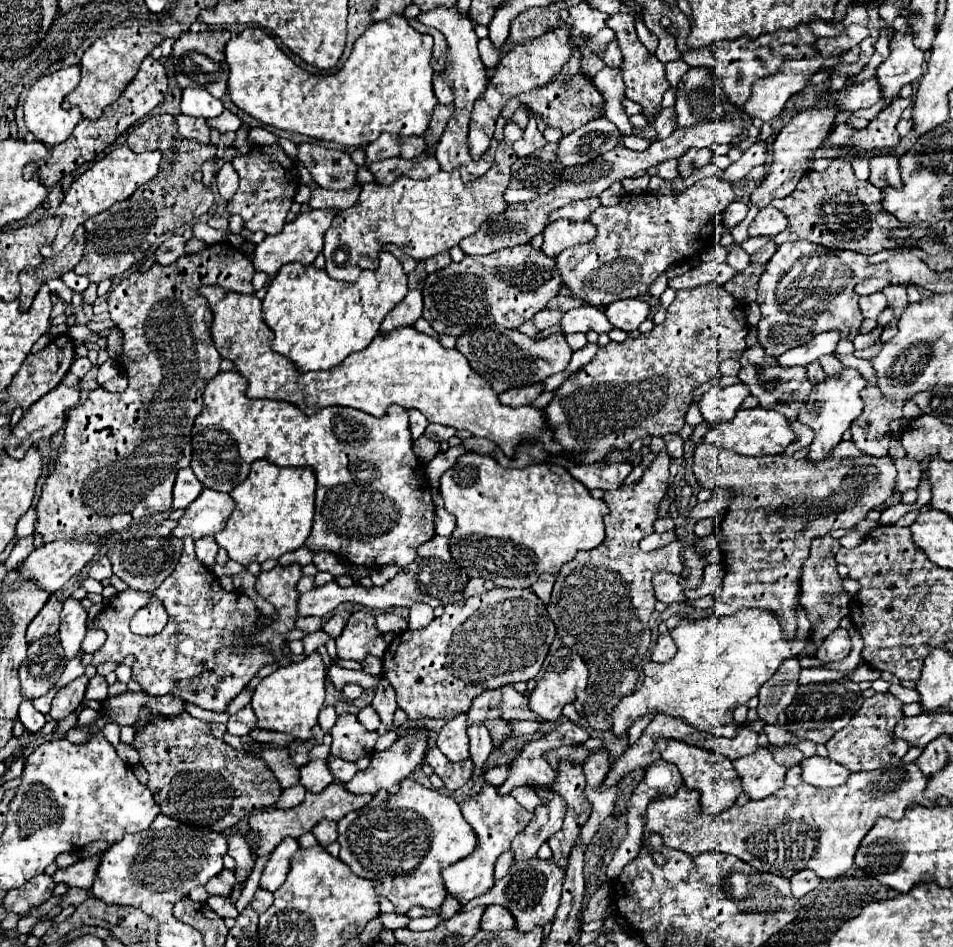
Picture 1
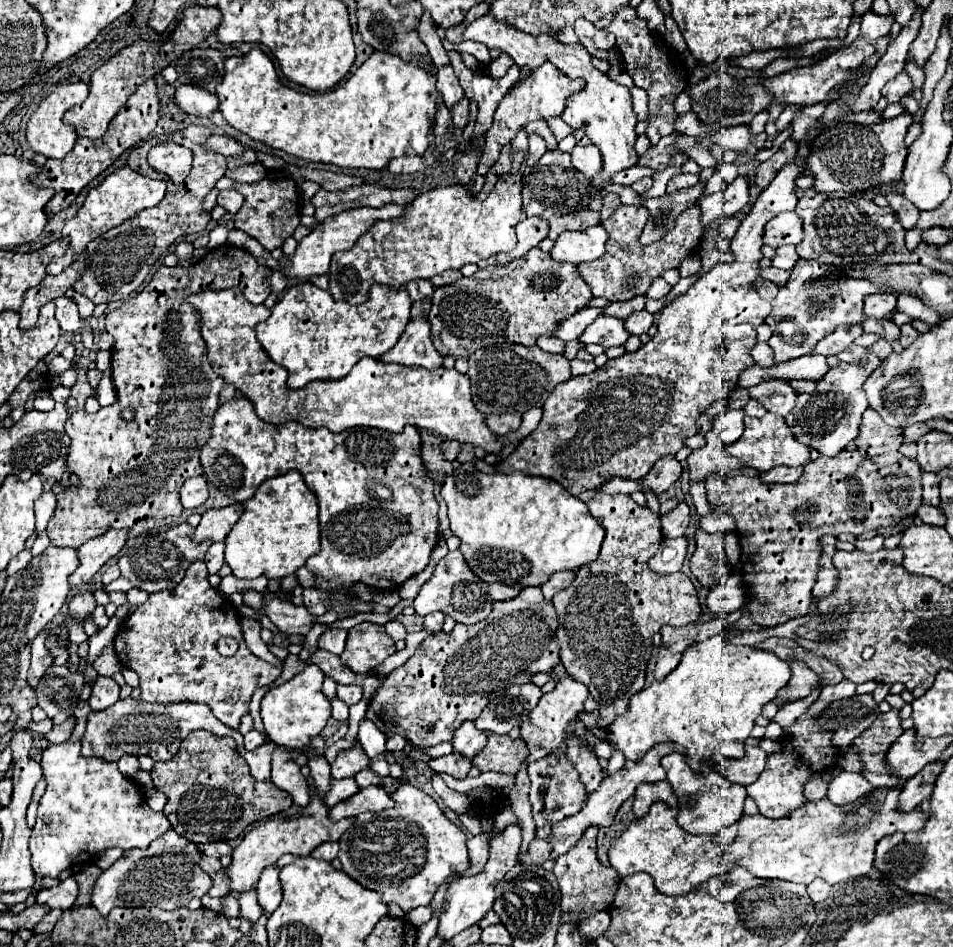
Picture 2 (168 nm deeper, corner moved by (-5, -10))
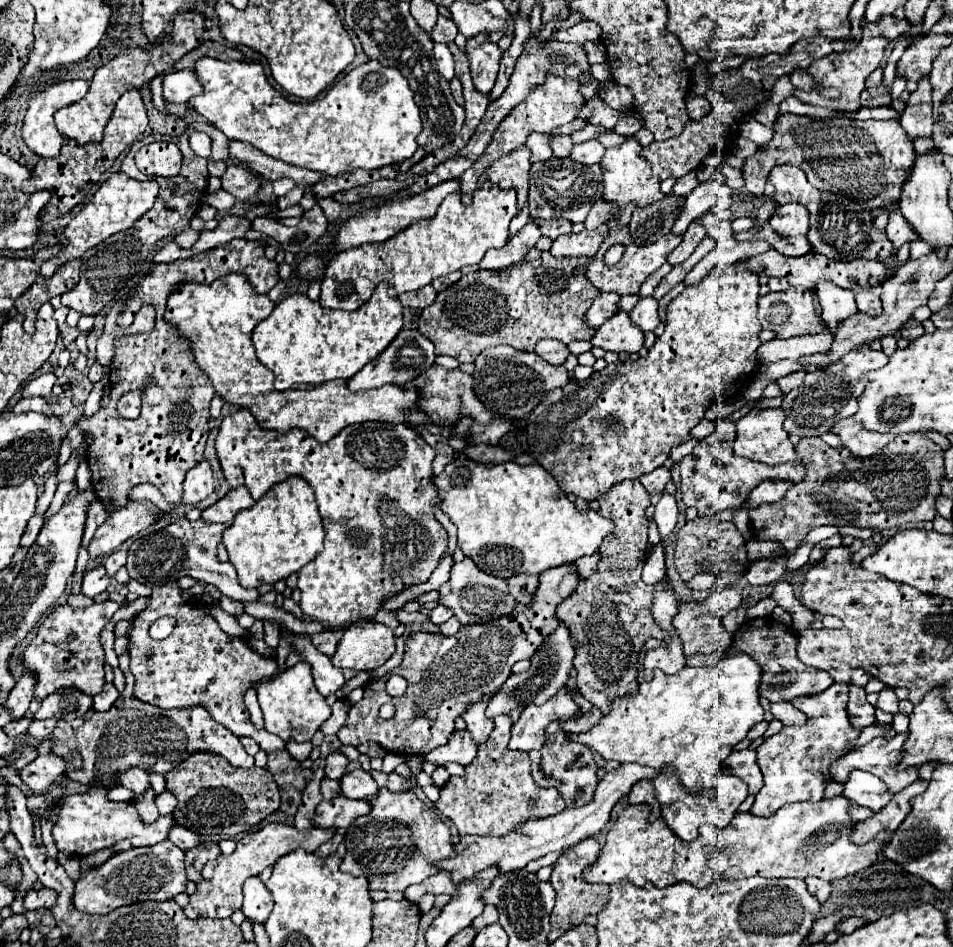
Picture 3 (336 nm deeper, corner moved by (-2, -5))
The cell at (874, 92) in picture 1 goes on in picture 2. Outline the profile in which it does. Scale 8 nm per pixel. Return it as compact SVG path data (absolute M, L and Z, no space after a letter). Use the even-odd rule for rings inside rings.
M902 71L898 77L894 77L892 81L888 81L888 83L884 85L882 97L886 97L888 105L892 105L892 103L898 103L910 89L912 89L912 81L910 81L908 73Z

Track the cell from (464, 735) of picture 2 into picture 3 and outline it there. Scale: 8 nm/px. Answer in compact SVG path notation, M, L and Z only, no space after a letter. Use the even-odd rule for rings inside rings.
M487 694L487 698L483 698L483 702L475 702L475 706L469 706L467 714L463 714L463 720L467 722L467 730L471 732L471 736L477 744L483 744L495 728L493 720L485 716L485 708L491 698L493 698L493 694Z

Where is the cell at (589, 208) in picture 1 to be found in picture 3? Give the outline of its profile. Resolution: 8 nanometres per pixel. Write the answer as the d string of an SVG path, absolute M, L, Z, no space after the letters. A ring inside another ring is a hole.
M533 220L533 222L541 228L543 236L549 236L551 240L555 240L561 234L571 234L571 222L567 220Z

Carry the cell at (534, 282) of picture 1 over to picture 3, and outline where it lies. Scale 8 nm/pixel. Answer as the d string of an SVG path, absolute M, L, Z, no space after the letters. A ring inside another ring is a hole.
M531 248L529 254L523 258L523 262L507 268L507 270L497 270L497 272L491 272L491 270L477 270L477 272L471 272L467 276L463 276L459 282L455 282L453 286L449 286L447 290L439 292L435 302L431 306L427 306L421 316L419 316L419 332L423 336L427 336L433 344L435 344L435 354L437 356L453 356L457 358L459 362L475 362L475 358L485 350L485 348L491 348L491 346L499 346L499 344L509 344L513 346L515 350L523 350L523 352L533 352L535 350L535 344L539 340L545 340L545 338L553 338L553 340L561 340L563 344L569 344L573 340L591 340L595 336L595 328L589 328L589 326L583 326L583 314L587 314L591 302L595 300L595 296L599 296L599 290L587 280L585 272L587 272L587 264L589 264L589 258L583 258L583 256L569 256L569 258L555 258L551 256L549 252L541 252L537 248Z

